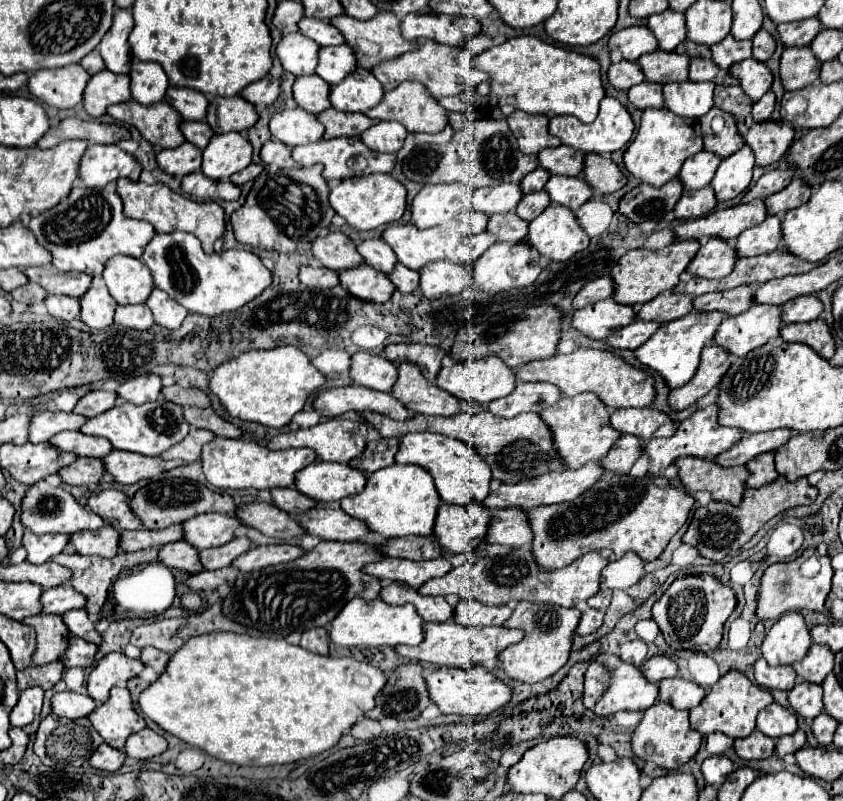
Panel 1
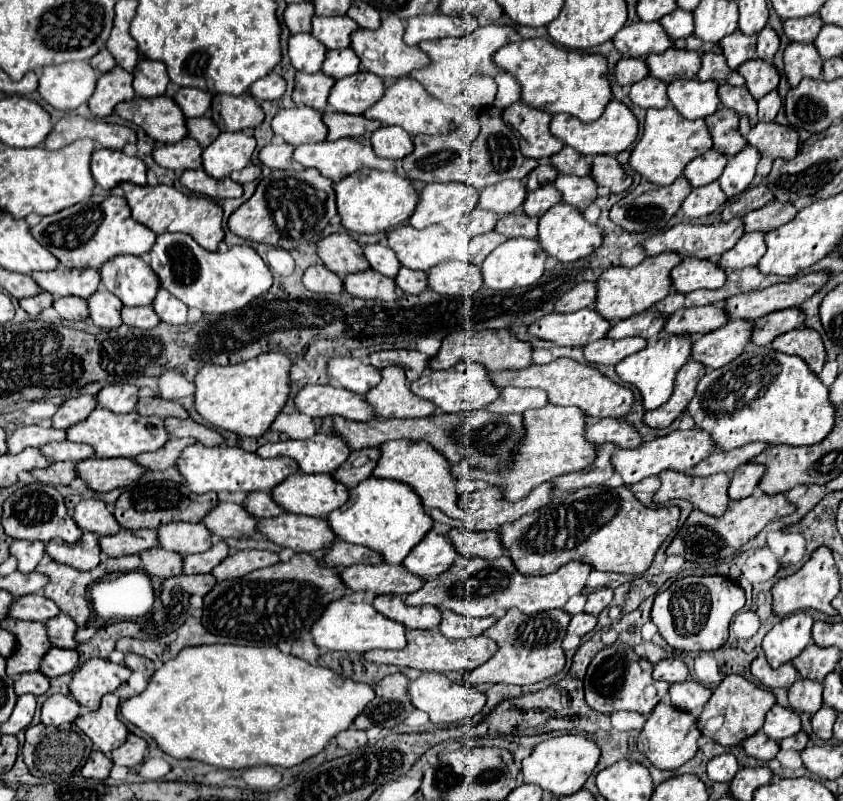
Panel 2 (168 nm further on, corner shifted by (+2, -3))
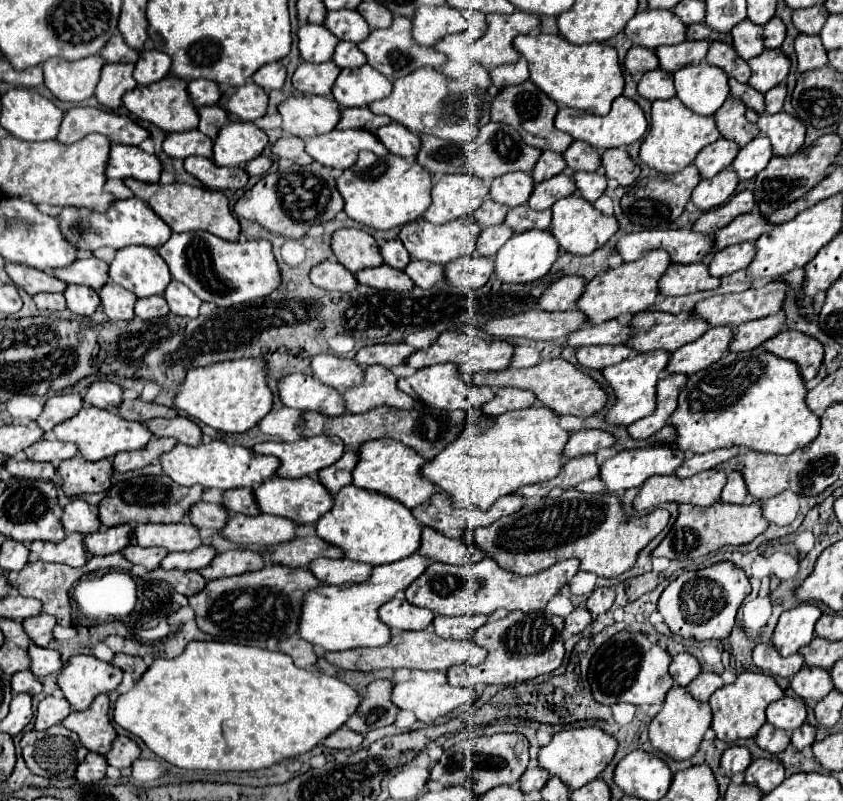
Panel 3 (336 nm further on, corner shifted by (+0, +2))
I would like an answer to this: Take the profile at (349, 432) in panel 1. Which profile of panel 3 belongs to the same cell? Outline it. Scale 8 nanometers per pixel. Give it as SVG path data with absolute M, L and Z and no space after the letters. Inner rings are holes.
M329 435L305 437L293 443L259 443L253 447L259 455L273 455L281 461L277 469L277 477L303 477L309 473L317 473L319 469L333 465L345 451L343 441Z

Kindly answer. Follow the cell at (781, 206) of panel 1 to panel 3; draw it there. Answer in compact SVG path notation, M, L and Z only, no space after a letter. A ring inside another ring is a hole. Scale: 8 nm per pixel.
M747 213L739 215L735 221L731 221L727 227L715 233L715 249L713 253L735 245L735 243L755 243L757 237L763 233L769 233L773 225L769 225L759 213Z

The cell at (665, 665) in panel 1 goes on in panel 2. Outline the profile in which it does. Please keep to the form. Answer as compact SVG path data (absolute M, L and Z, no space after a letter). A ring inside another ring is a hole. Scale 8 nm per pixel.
M663 658L653 666L653 678L665 680L669 684L687 680L687 666L679 658Z

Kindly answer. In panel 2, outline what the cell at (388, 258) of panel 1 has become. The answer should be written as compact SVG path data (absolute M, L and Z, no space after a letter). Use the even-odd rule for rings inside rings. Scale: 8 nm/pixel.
M367 244L363 246L363 254L367 258L367 262L371 264L373 270L379 270L383 276L391 276L395 278L401 264L399 260L395 258L395 252L385 246L385 244Z

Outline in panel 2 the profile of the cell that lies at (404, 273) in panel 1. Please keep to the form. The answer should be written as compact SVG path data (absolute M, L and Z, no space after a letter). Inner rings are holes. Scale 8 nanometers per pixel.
M409 268L399 270L399 274L395 276L395 284L405 292L405 294L419 294L427 288L427 274L425 272L415 272Z

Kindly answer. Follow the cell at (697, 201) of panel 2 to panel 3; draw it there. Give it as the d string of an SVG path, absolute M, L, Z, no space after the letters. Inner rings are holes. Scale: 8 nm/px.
M723 169L721 173L717 173L711 179L703 179L695 191L693 191L693 201L699 205L701 211L709 211L713 207L723 205L733 193L735 187L739 183L739 177L735 173L735 169Z

